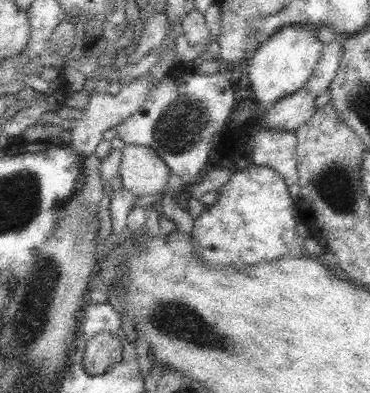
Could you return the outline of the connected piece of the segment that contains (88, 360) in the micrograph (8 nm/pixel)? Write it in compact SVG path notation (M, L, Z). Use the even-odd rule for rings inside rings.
M100 330L85 345L82 366L87 374L98 375L107 372L120 361L123 345L120 335Z

